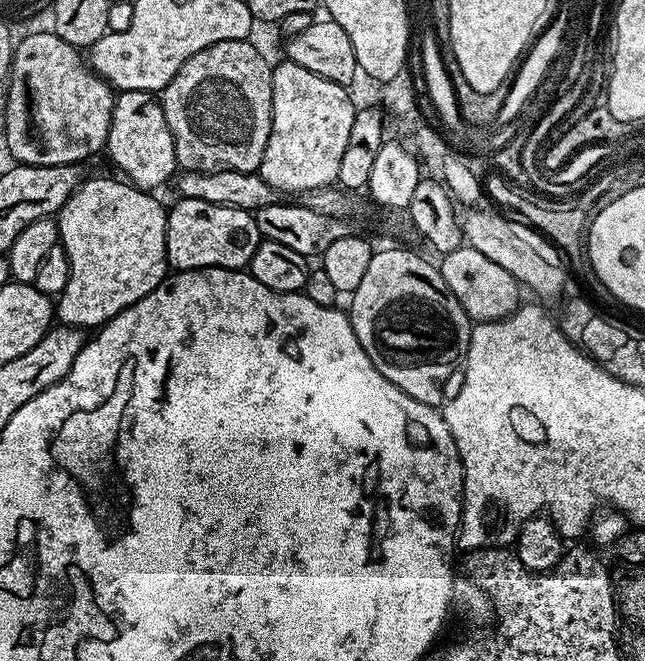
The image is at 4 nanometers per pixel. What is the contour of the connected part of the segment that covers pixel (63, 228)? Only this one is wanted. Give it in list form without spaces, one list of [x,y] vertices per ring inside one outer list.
[[[104,176],[97,180],[85,179],[60,207],[55,217],[60,231],[59,247],[62,252],[64,248],[68,255],[68,281],[64,284],[64,293],[60,300],[58,296],[54,304],[54,316],[61,325],[85,330],[99,329],[134,302],[146,298],[146,294],[150,294],[150,290],[157,288],[165,276],[169,275],[170,265],[166,250],[168,214],[165,205],[160,205],[152,197],[155,195],[151,191],[120,180],[107,180]]]

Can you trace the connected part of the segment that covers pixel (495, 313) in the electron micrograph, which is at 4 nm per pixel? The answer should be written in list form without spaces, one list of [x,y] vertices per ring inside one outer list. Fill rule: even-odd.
[[[461,246],[443,253],[439,257],[438,267],[450,294],[458,298],[462,310],[466,310],[468,319],[473,322],[483,322],[486,320],[499,320],[516,311],[521,303],[521,285],[516,283],[514,277],[498,262],[490,262],[486,254],[478,254],[478,250]]]

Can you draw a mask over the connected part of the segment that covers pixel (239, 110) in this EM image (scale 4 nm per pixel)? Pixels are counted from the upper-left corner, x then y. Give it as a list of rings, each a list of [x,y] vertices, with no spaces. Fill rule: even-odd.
[[[248,40],[218,42],[194,54],[174,74],[162,93],[166,122],[176,143],[176,163],[189,172],[255,172],[266,154],[272,125],[273,65]]]

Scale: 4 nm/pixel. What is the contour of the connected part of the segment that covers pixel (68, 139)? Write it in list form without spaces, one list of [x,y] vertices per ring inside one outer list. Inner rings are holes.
[[[56,33],[19,37],[7,76],[8,109],[2,120],[13,161],[49,168],[55,164],[80,164],[87,156],[105,151],[116,96],[112,85],[93,72],[85,57],[83,60],[80,56],[81,49]],[[28,120],[40,135],[40,144],[24,140]]]

